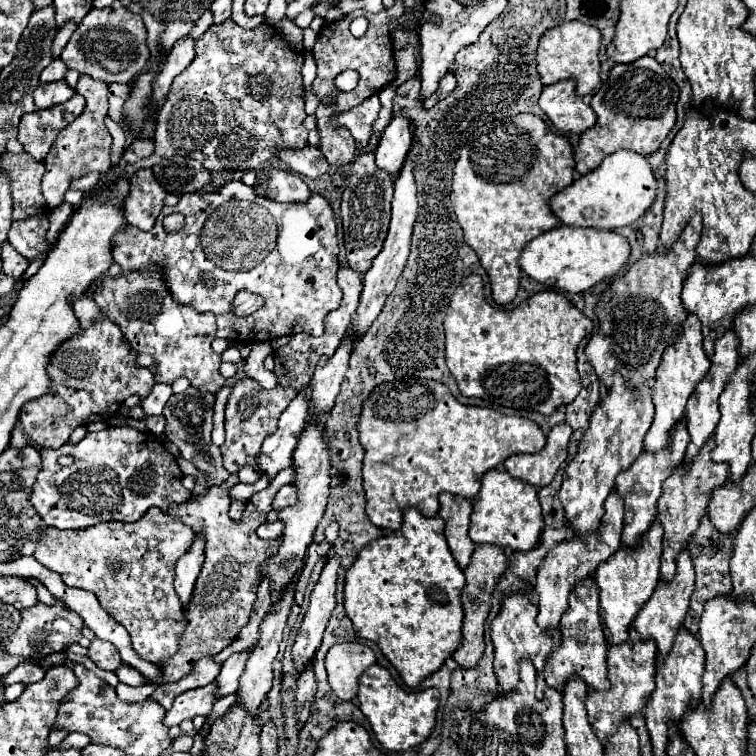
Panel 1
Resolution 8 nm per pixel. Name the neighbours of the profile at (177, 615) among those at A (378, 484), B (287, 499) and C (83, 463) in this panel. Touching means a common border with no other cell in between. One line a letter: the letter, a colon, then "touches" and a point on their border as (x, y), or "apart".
A: apart
B: apart
C: touches (107, 521)

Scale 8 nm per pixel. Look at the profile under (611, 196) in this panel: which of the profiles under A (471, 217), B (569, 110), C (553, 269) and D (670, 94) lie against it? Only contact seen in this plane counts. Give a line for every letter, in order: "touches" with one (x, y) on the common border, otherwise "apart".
A: touches (549, 201)
B: apart
C: touches (586, 226)
D: touches (614, 152)

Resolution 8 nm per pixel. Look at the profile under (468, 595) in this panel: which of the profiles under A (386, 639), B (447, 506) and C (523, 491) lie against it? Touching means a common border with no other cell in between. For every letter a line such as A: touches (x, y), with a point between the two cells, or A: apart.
A: touches (463, 613)
B: touches (471, 557)
C: touches (492, 544)

